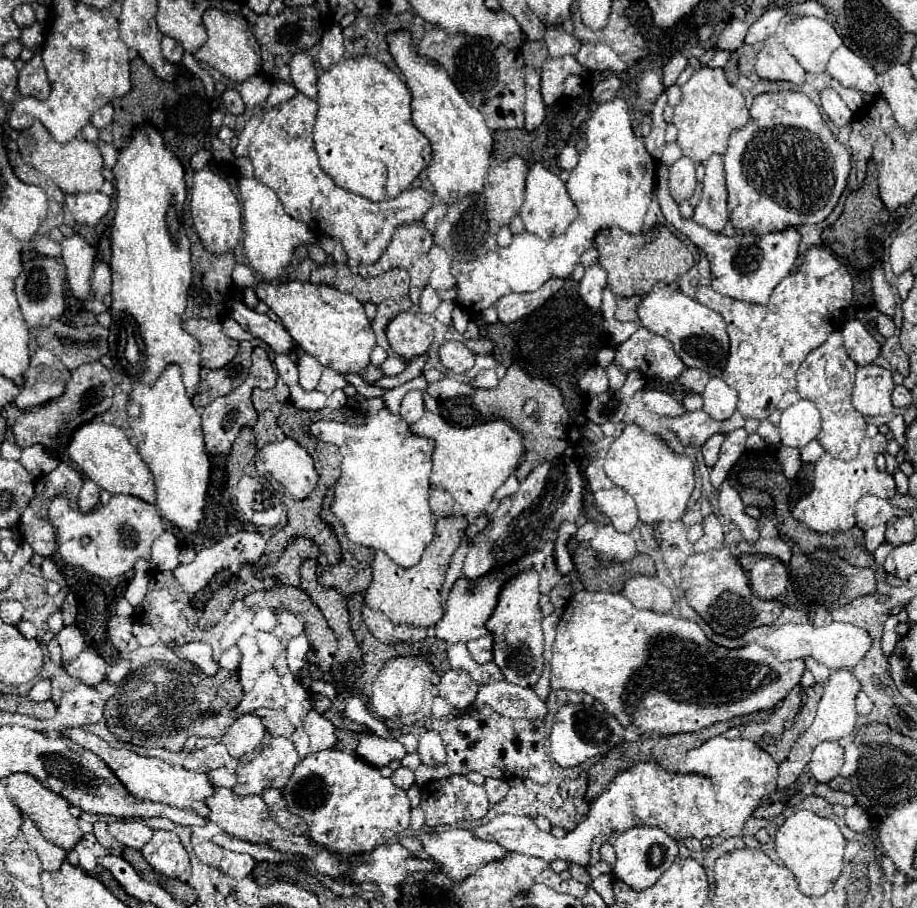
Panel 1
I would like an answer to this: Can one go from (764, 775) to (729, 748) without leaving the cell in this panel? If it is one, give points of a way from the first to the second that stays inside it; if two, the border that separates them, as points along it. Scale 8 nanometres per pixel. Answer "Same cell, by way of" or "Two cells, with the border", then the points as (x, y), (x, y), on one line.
Same cell, by way of (743, 769)

